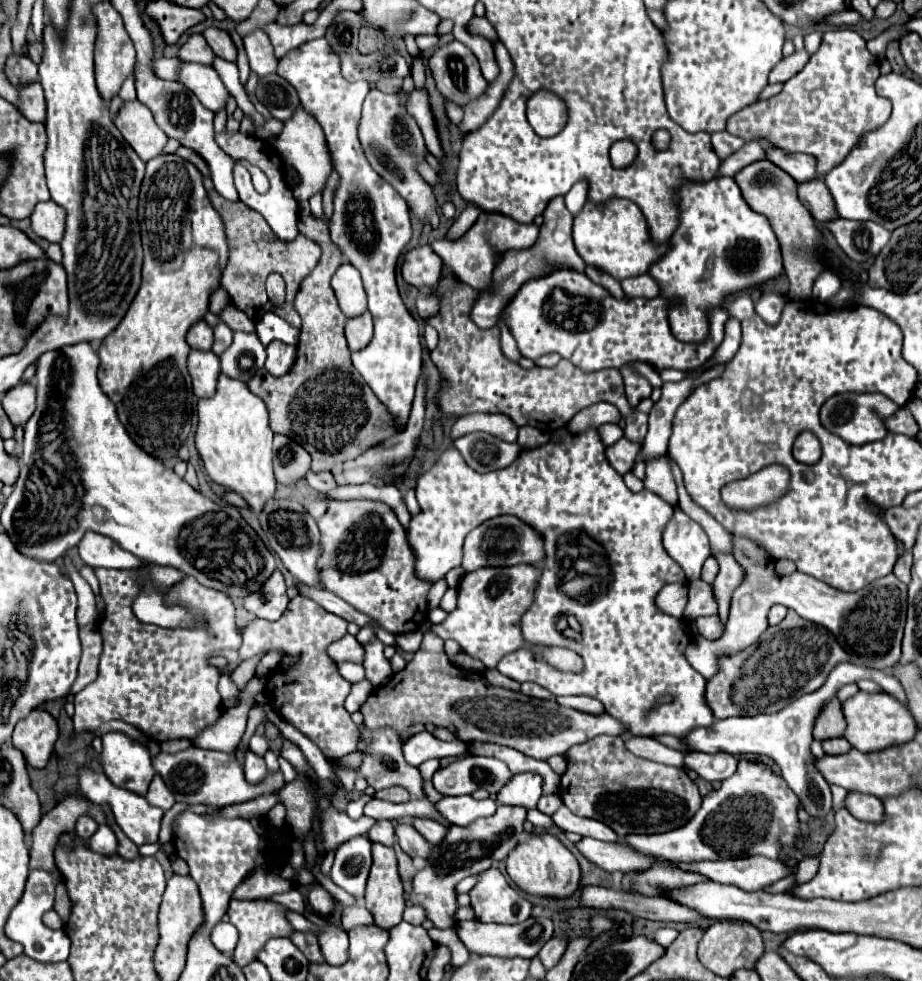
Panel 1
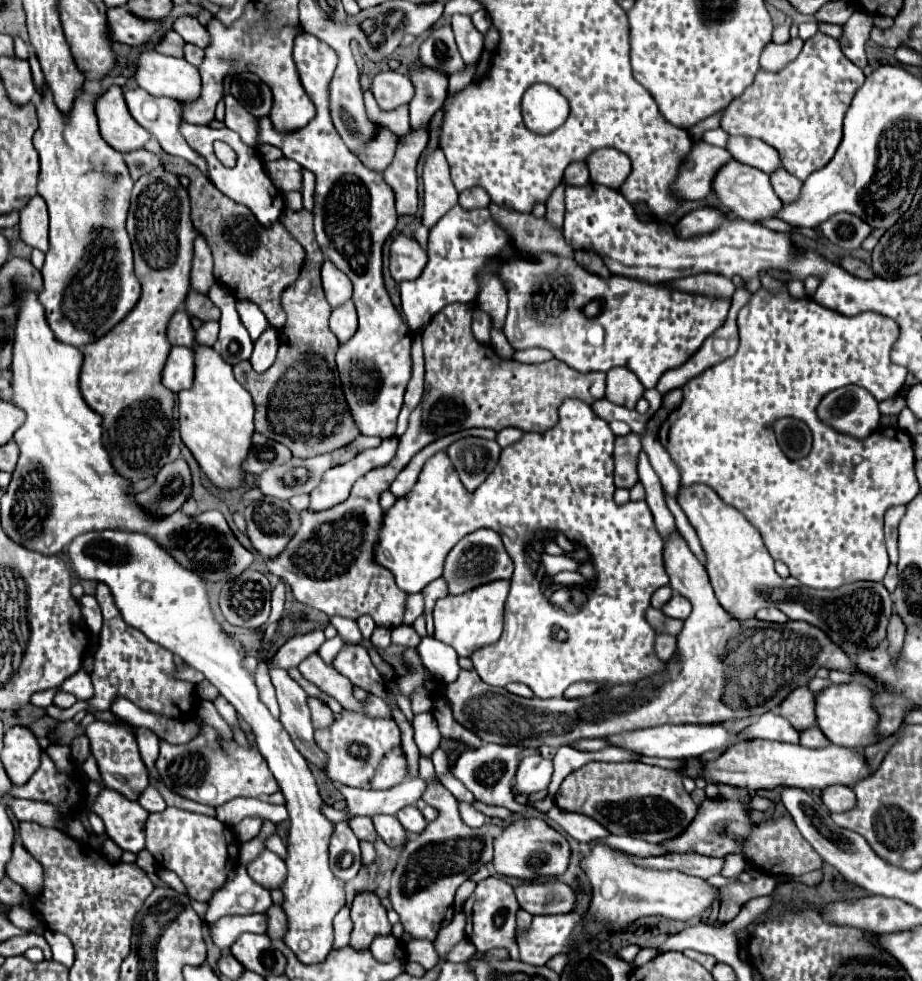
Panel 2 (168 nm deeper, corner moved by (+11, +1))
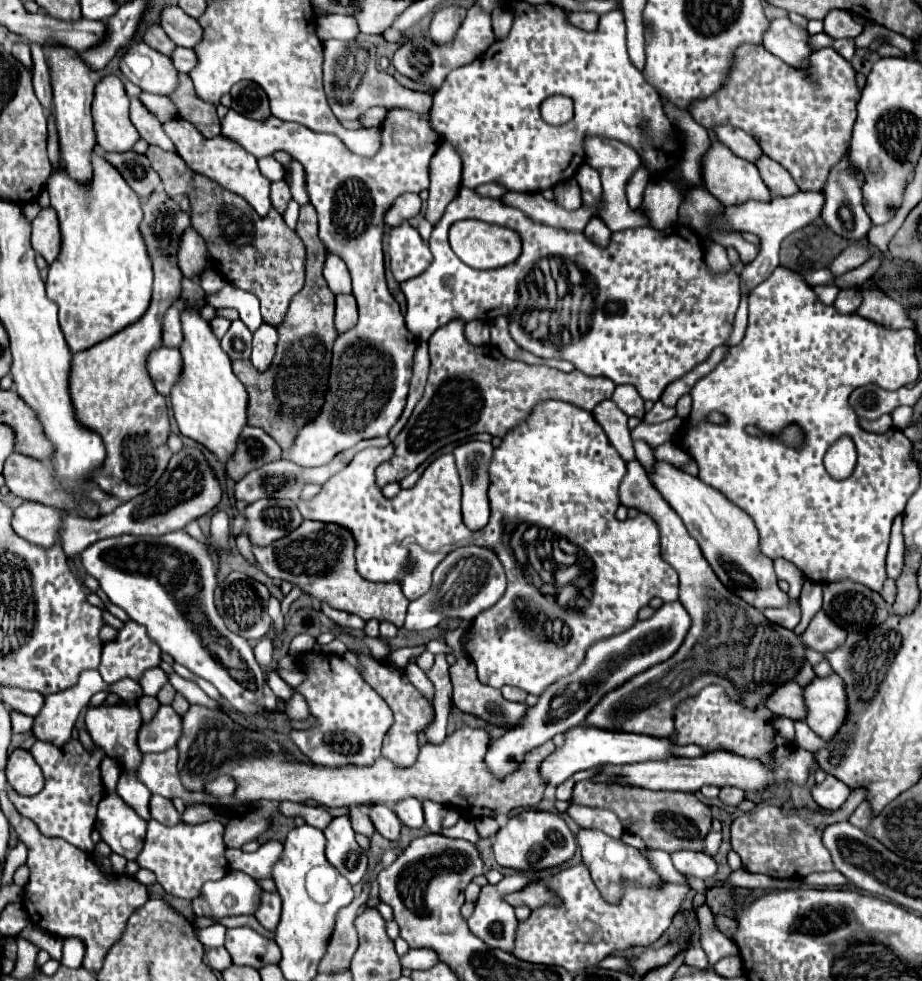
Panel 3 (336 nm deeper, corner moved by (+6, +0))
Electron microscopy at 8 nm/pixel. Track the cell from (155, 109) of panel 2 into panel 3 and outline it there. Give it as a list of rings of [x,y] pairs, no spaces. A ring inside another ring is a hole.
[[[134,98],[130,102],[130,122],[134,124],[134,128],[138,130],[142,140],[146,140],[148,144],[160,146],[162,150],[174,152],[170,138],[162,132],[162,124],[158,120],[154,120],[154,116],[150,116],[150,112],[146,112],[146,108],[142,108],[142,102],[138,98]]]

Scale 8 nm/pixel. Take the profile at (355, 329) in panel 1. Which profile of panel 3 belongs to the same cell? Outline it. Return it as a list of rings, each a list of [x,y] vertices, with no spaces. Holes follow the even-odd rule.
[[[352,294],[336,296],[336,330],[342,334],[346,328],[352,328],[358,322],[358,308]]]

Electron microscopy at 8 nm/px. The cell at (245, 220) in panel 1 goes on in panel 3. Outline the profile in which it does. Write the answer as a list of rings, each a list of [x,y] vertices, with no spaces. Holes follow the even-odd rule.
[[[148,146],[146,156],[152,162],[152,168],[158,172],[170,198],[188,196],[192,208],[192,228],[204,238],[214,268],[228,284],[258,296],[264,322],[272,326],[282,322],[290,300],[304,286],[306,252],[300,236],[286,226],[284,218],[274,208],[266,216],[258,216],[254,208],[238,194],[222,188],[202,174],[194,174],[176,152]]]

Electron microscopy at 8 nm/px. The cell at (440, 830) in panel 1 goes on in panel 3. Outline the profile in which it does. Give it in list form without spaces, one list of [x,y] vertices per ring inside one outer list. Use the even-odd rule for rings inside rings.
[[[406,798],[406,800],[400,800],[396,806],[394,806],[394,812],[396,816],[400,818],[400,822],[408,828],[422,828],[424,826],[424,812],[422,812],[422,804],[414,798]]]

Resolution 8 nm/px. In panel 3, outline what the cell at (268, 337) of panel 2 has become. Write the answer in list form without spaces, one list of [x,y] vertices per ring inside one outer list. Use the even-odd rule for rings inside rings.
[[[262,324],[254,332],[254,348],[252,348],[252,364],[256,370],[266,370],[272,364],[274,352],[276,352],[278,334],[276,328],[270,324]]]

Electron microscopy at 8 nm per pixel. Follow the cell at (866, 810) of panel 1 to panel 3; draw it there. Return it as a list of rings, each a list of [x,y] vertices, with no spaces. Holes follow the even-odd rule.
[[[826,776],[822,784],[816,784],[812,788],[814,802],[824,810],[838,810],[848,796],[850,796],[850,790],[840,780],[834,780],[834,776]]]

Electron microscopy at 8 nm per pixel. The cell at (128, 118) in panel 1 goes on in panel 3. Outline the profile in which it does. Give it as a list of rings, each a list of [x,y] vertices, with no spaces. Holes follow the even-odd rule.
[[[104,76],[94,88],[92,118],[98,146],[106,152],[128,152],[138,140],[136,128],[128,118],[130,100],[118,76]]]

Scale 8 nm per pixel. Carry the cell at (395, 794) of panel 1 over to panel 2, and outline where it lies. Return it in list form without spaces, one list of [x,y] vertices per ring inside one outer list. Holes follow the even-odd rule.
[[[391,751],[377,767],[375,777],[371,779],[371,789],[391,789],[407,779],[407,763],[403,751]]]

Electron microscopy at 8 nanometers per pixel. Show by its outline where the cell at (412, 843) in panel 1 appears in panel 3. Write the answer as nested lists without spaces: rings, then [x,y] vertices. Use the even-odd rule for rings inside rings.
[[[374,804],[370,808],[370,820],[372,820],[376,832],[380,832],[384,838],[398,840],[402,822],[398,820],[398,816],[394,814],[394,810],[390,806],[386,806],[386,804]]]

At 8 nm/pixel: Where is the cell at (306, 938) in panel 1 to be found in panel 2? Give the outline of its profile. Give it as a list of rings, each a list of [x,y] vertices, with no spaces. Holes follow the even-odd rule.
[[[273,905],[273,907],[267,911],[267,915],[269,915],[269,931],[267,931],[267,935],[269,935],[271,939],[283,939],[283,937],[285,937],[285,931],[289,929],[289,927],[287,927],[285,911],[283,911],[279,905]]]

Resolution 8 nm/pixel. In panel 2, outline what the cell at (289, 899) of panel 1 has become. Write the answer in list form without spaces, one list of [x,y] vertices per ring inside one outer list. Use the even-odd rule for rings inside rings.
[[[237,867],[229,873],[225,887],[213,895],[209,901],[209,909],[205,921],[215,923],[223,915],[249,915],[249,913],[265,913],[273,905],[271,893],[255,883],[245,867]]]

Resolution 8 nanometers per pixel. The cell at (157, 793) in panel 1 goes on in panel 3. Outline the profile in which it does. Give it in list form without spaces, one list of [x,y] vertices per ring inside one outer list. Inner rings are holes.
[[[162,796],[150,798],[150,814],[154,820],[158,820],[164,826],[174,826],[180,822],[180,814],[176,812],[174,804]]]

